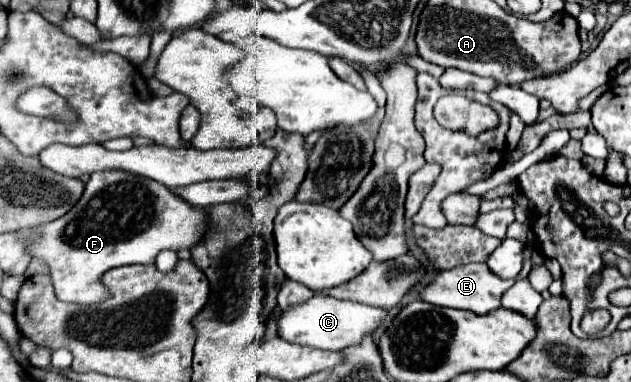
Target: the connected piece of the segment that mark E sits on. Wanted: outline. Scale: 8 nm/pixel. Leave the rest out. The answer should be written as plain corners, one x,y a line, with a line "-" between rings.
462,264
454,266
450,270
442,270
436,274
436,282
430,282
420,290
420,300
434,304
434,306
446,306
446,308
458,308
458,310
470,310
476,314
486,314
490,310
500,308
500,296
514,284
514,280
502,280
494,274
490,274
486,264

